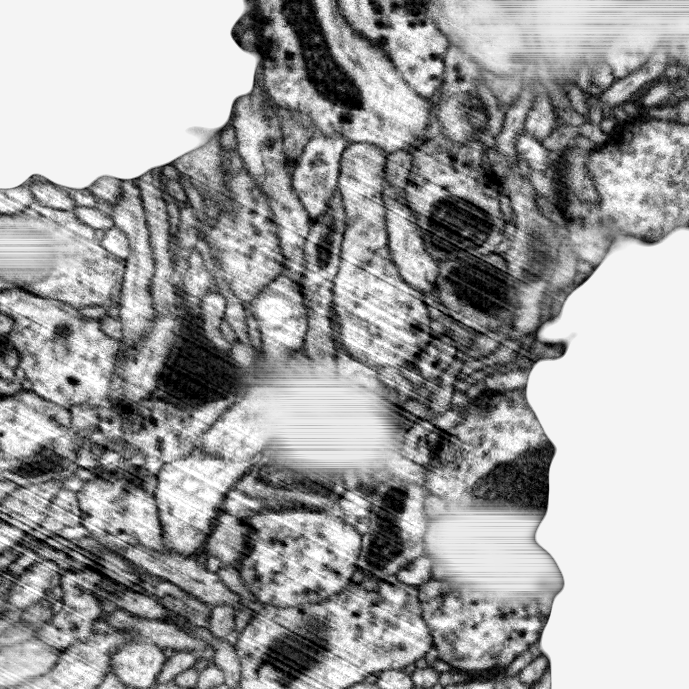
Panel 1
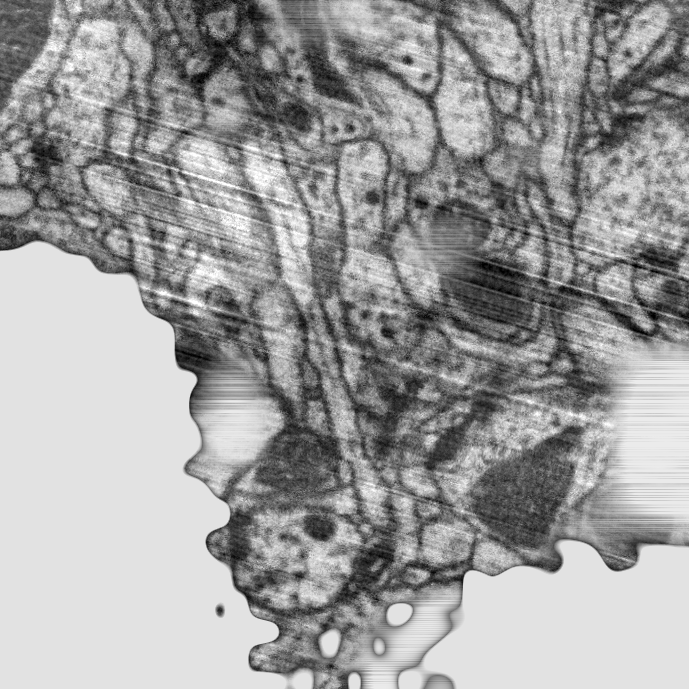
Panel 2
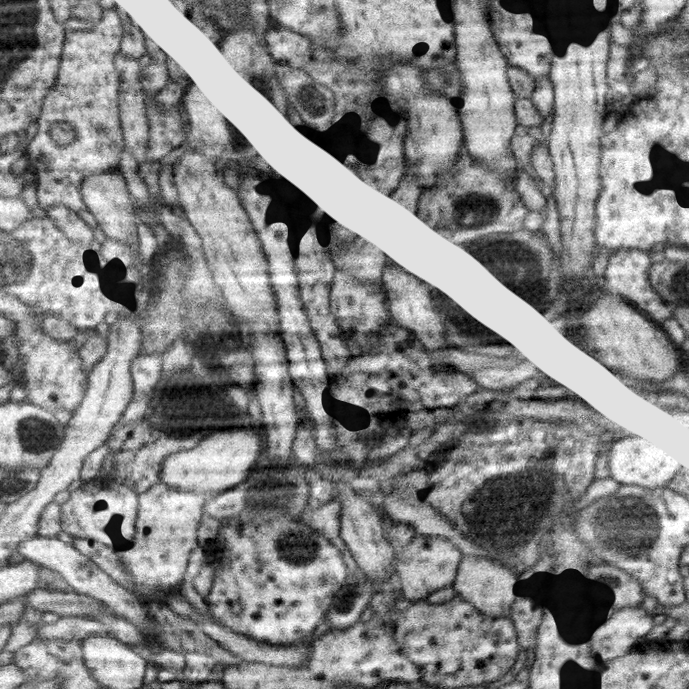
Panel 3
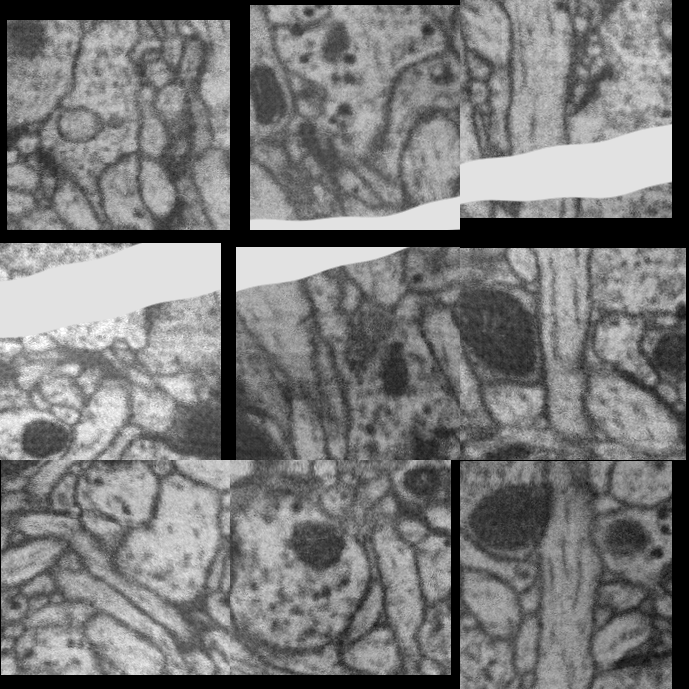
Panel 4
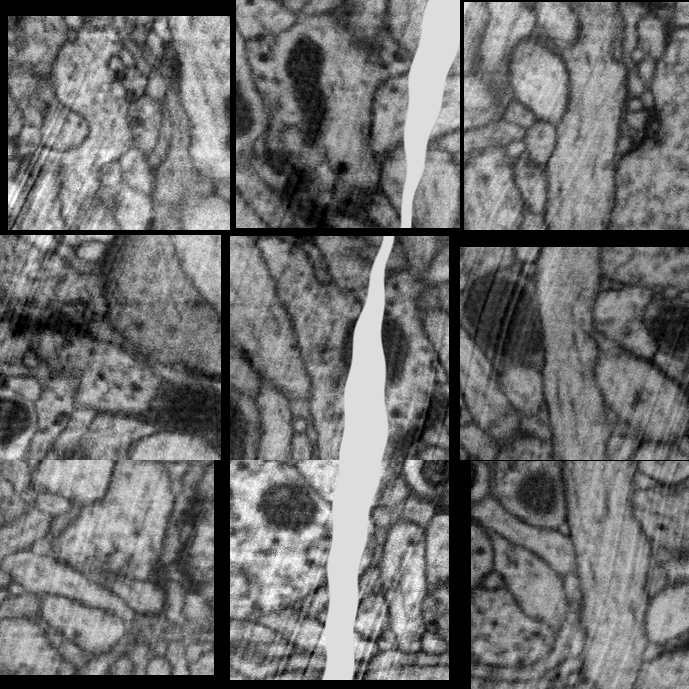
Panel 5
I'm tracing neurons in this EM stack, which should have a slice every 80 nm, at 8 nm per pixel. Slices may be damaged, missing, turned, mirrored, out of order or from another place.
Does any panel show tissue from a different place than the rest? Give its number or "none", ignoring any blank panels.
none

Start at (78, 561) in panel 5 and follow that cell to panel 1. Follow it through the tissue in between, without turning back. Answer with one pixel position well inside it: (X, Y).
(189, 490)

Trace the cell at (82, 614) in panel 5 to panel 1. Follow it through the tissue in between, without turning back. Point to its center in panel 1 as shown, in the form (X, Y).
(140, 664)

